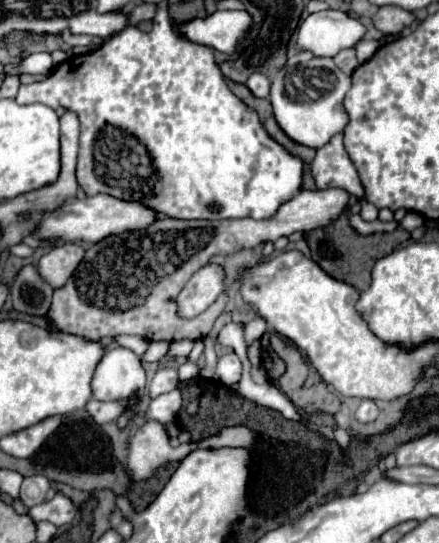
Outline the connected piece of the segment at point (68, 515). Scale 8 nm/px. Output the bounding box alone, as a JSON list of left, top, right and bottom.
[29,493,73,525]

